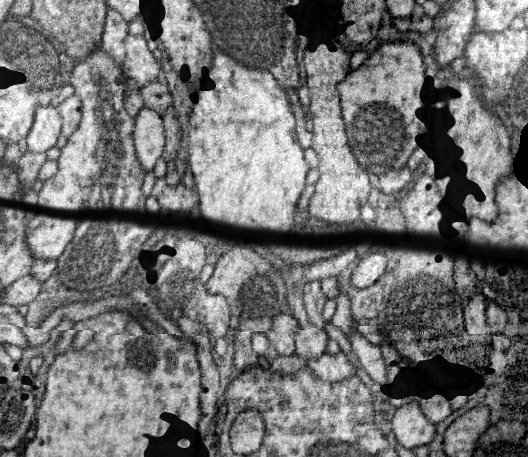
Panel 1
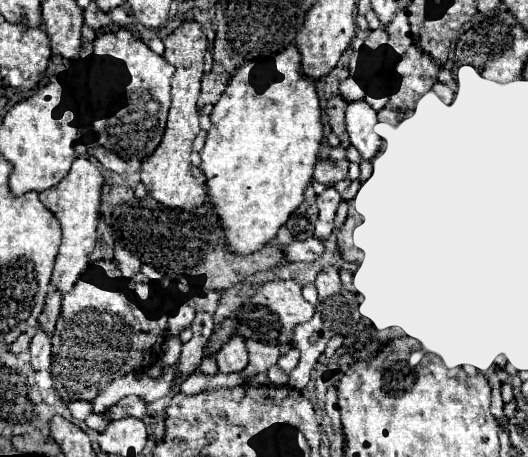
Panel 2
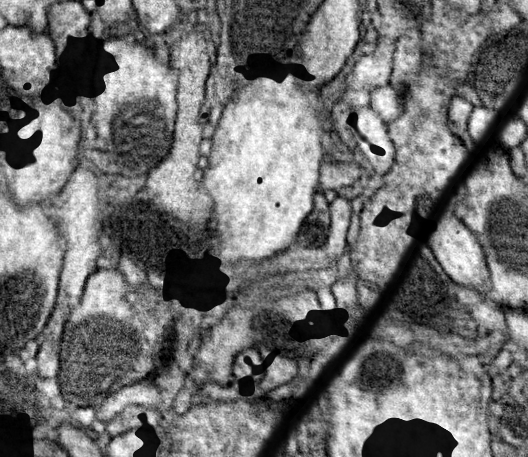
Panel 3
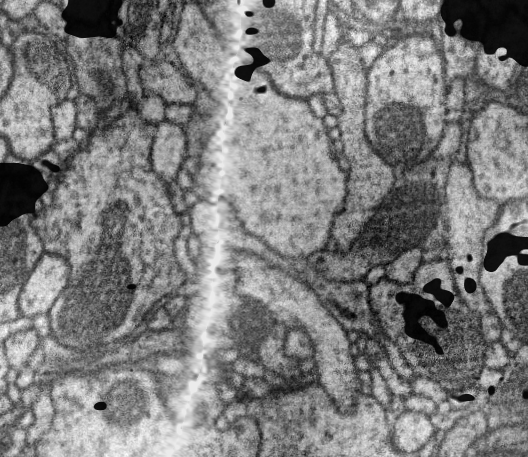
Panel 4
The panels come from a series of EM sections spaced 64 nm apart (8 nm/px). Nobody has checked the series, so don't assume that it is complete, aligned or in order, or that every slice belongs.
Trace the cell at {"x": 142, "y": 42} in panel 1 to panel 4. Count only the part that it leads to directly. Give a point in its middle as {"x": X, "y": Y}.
{"x": 159, "y": 77}

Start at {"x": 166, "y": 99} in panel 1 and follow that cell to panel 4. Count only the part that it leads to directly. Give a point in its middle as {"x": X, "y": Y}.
{"x": 180, "y": 114}

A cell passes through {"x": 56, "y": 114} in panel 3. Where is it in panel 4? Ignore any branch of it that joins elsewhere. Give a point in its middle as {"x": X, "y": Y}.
{"x": 505, "y": 151}

